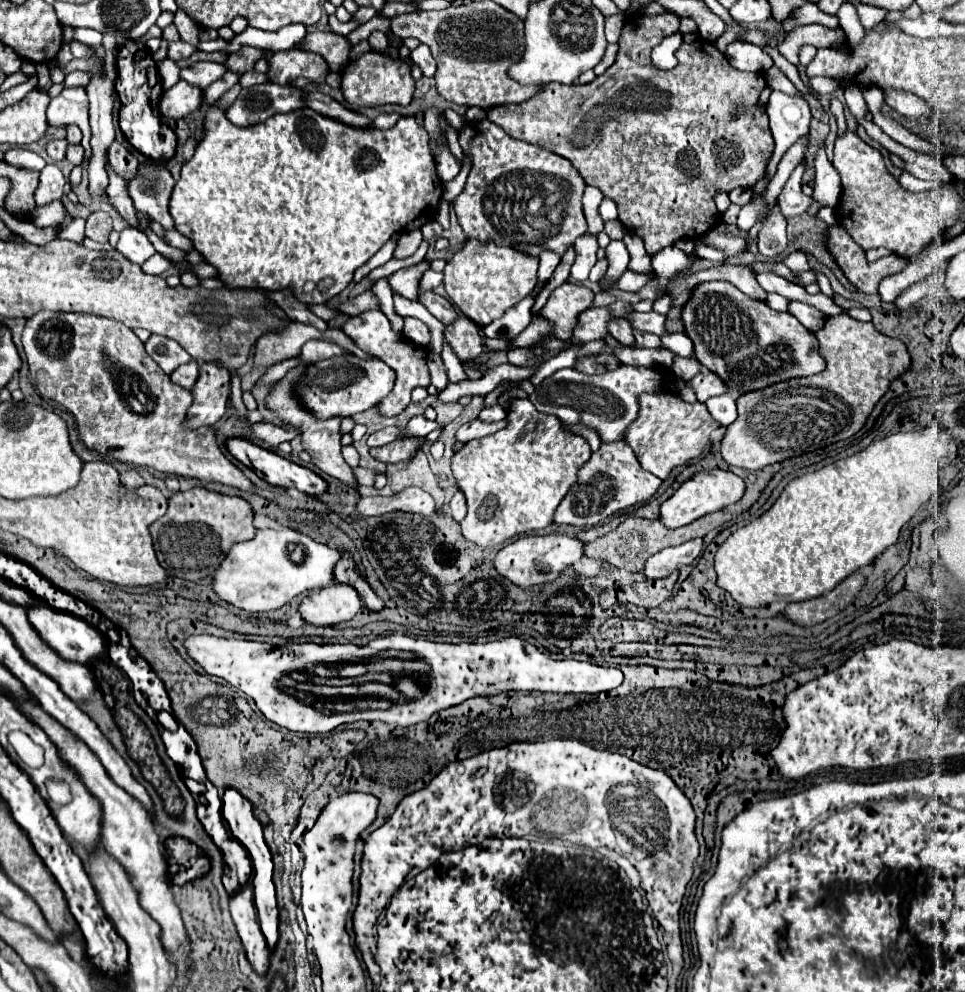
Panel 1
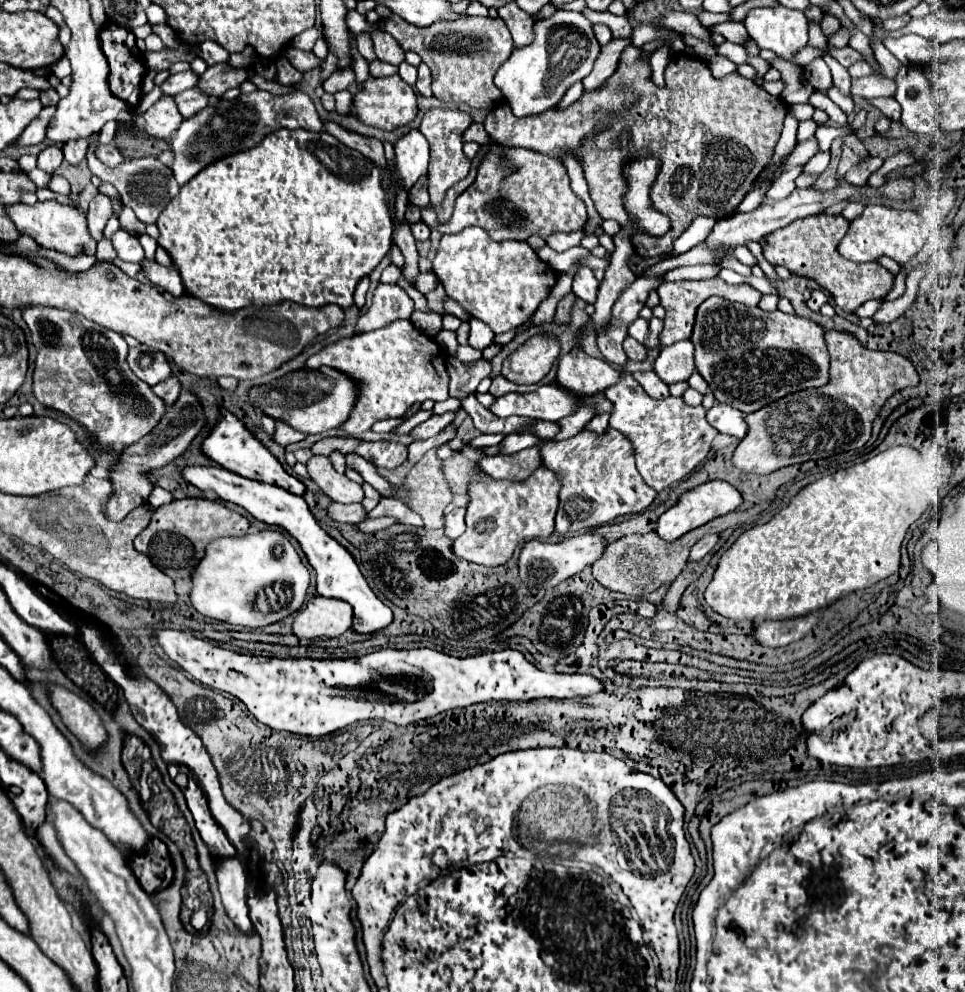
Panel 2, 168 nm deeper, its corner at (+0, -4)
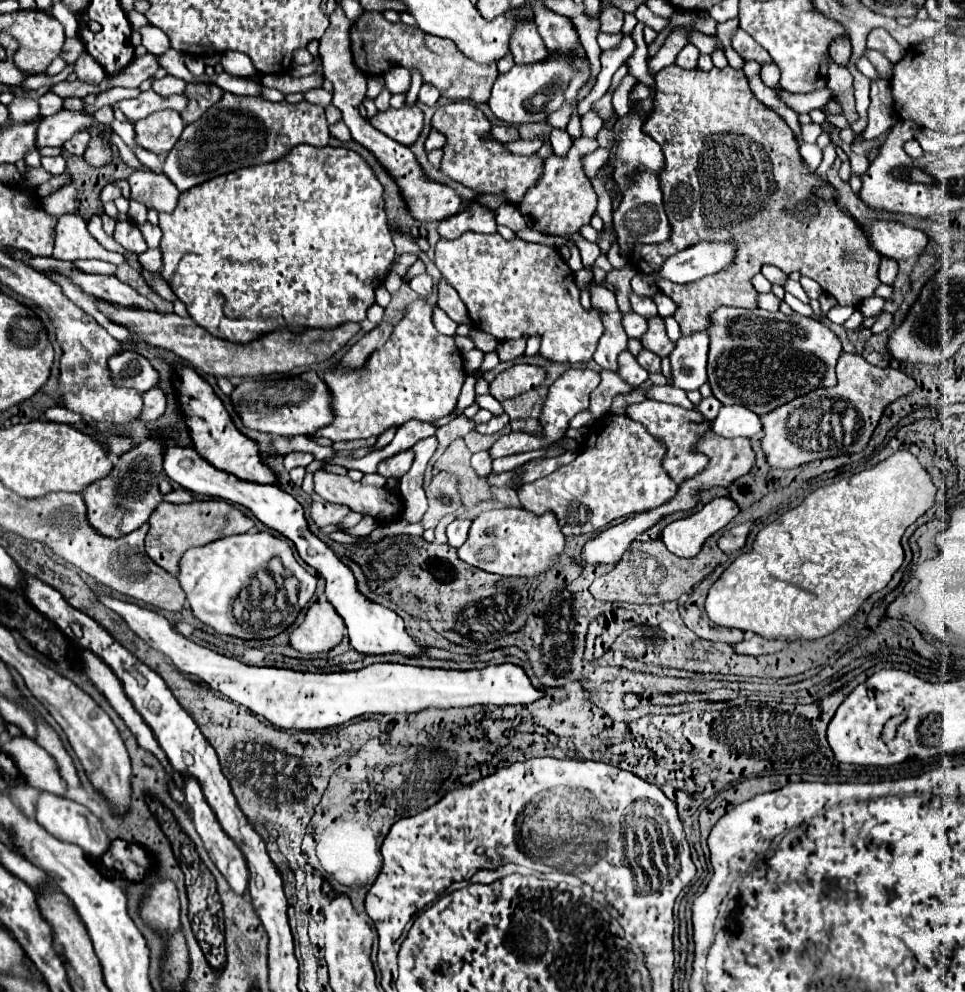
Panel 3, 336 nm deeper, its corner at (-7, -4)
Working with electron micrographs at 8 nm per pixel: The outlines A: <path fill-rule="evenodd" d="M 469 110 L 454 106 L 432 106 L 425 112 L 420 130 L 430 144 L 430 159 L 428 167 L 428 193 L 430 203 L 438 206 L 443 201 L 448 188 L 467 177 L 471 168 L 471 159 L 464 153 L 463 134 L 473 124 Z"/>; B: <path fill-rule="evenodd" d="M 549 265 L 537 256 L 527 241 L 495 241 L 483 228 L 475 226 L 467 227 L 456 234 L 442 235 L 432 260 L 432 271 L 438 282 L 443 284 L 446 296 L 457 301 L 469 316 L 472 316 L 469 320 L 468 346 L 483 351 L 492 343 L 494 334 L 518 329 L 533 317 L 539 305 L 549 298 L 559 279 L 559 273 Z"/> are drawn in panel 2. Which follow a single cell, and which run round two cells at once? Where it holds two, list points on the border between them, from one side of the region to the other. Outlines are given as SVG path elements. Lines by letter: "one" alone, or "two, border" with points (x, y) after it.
A: one
B: two, border (472, 318), (476, 317), (482, 321), (494, 333)

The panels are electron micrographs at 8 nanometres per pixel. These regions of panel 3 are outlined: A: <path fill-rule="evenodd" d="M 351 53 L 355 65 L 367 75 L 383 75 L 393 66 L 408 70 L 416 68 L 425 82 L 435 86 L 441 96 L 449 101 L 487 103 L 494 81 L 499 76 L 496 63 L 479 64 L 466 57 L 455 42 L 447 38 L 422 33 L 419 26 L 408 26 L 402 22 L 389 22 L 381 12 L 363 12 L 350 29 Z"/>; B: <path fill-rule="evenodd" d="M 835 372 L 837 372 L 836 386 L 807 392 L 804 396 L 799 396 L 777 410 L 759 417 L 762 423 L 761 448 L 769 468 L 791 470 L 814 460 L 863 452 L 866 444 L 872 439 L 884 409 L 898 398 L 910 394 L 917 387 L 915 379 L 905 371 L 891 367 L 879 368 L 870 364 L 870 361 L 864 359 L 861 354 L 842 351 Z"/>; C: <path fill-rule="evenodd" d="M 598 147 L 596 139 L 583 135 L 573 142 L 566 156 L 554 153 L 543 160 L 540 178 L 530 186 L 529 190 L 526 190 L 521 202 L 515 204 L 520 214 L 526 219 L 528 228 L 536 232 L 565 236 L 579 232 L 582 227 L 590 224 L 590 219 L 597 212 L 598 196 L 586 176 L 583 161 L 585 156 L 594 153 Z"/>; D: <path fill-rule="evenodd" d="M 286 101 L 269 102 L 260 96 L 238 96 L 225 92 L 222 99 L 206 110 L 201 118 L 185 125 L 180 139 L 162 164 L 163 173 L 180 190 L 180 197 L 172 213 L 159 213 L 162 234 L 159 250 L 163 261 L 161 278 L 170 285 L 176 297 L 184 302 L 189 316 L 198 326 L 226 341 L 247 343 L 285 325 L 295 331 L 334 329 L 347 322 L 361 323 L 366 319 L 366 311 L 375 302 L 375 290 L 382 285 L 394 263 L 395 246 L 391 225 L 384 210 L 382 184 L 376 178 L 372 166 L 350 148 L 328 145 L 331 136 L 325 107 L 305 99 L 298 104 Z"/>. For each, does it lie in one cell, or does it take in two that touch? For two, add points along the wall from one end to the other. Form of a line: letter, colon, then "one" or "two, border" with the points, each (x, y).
A: one
B: one
C: one
D: two, border (327, 145), (298, 144), (276, 160), (234, 169), (189, 187), (180, 193)

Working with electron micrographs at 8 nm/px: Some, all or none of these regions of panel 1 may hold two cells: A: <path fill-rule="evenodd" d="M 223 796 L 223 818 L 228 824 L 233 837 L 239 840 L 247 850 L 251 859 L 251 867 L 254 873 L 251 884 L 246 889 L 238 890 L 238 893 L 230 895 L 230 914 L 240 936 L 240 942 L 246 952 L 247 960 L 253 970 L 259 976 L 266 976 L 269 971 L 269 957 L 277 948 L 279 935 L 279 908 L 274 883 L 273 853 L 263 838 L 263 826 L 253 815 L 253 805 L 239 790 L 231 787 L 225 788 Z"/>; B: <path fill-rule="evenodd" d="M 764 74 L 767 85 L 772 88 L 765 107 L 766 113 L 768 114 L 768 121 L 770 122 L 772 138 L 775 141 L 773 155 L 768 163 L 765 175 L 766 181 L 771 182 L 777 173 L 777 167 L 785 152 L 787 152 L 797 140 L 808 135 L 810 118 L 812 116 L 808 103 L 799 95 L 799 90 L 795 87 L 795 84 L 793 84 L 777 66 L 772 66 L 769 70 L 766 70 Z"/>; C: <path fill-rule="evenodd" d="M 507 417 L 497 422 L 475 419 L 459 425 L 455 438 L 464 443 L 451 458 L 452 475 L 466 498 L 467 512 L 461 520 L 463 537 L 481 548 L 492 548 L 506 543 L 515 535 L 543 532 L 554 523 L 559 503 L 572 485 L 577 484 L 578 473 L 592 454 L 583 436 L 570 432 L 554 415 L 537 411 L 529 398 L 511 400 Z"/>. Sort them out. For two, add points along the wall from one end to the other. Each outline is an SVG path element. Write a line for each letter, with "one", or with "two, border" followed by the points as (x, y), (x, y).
A: two, border (251, 884), (257, 921), (266, 944), (271, 951)
B: two, border (772, 89), (779, 89), (789, 94), (798, 95)
C: two, border (505, 419), (505, 425), (500, 429), (488, 435), (470, 439), (464, 443)

